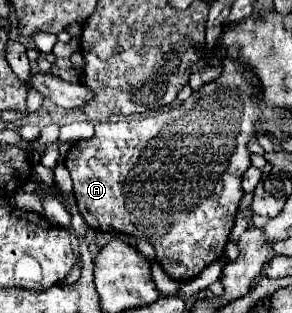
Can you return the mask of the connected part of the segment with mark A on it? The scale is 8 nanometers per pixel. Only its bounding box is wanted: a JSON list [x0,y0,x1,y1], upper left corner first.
[64,60,260,284]

